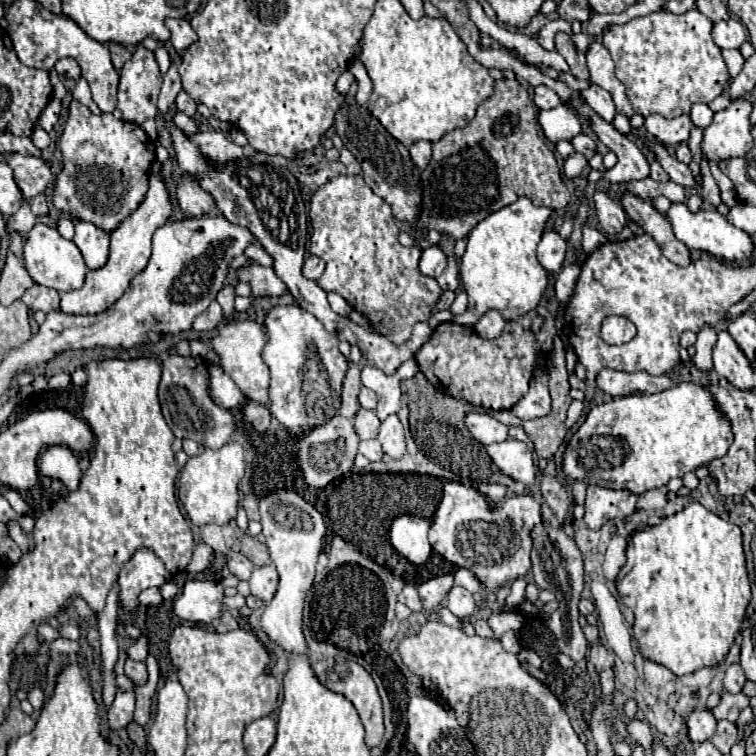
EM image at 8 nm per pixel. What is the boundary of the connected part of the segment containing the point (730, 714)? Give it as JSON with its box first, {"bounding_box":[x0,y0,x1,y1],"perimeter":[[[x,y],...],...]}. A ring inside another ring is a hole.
{"bounding_box":[712,693,750,721],"perimeter":[[[722,693],[720,703],[712,709],[712,715],[720,721],[720,719],[728,719],[728,721],[736,721],[740,711],[744,707],[750,705],[750,699],[744,693]]]}

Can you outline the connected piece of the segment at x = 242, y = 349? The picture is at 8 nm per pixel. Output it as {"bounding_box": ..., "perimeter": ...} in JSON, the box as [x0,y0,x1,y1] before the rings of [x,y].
{"bounding_box":[212,285,270,405],"perimeter":[[[226,285],[216,301],[220,303],[222,311],[224,311],[224,319],[222,323],[218,323],[216,327],[216,337],[212,339],[212,349],[218,353],[220,357],[220,365],[222,369],[226,371],[226,375],[230,375],[234,379],[234,383],[238,385],[238,389],[250,399],[250,401],[256,401],[260,405],[266,405],[268,403],[268,379],[270,379],[270,373],[268,373],[268,367],[266,363],[262,361],[262,349],[266,345],[266,333],[262,331],[262,327],[256,323],[256,321],[236,321],[232,315],[234,315],[234,287]]]}

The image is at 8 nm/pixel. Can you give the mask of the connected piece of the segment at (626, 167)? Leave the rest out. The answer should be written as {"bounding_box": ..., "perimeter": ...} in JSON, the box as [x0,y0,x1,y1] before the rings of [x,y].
{"bounding_box":[578,103,650,184],"perimeter":[[[586,103],[578,107],[578,115],[590,117],[592,129],[598,135],[598,139],[610,151],[616,153],[616,165],[606,171],[606,179],[610,183],[621,184],[627,181],[638,181],[638,179],[646,179],[650,175],[650,165],[648,165],[644,153],[636,147],[636,143],[630,137],[618,133],[612,123],[598,117]]]}

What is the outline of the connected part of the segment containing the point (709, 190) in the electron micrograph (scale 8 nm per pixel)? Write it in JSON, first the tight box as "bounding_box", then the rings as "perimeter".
{"bounding_box":[700,157,722,207],"perimeter":[[[705,157],[701,158],[700,168],[703,178],[702,197],[704,197],[706,203],[718,207],[718,205],[722,203],[722,201],[720,201],[720,190],[716,180],[711,174],[709,162]]]}

